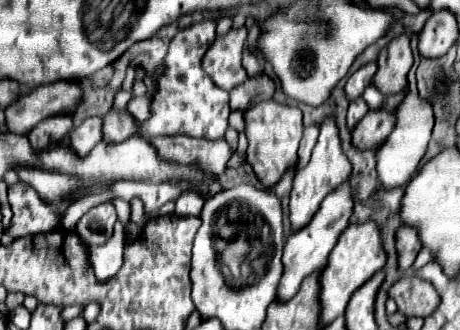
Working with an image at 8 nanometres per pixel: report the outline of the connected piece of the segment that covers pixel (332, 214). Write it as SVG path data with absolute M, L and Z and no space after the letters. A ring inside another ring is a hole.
M346 182L340 188L336 188L330 196L326 196L326 200L320 204L320 210L314 214L314 220L306 228L286 238L284 256L282 256L284 272L278 282L278 292L276 292L278 302L288 302L298 292L302 280L326 264L326 258L330 250L334 248L334 244L338 242L338 236L348 226L350 214L352 214L352 198L350 198L350 184Z

